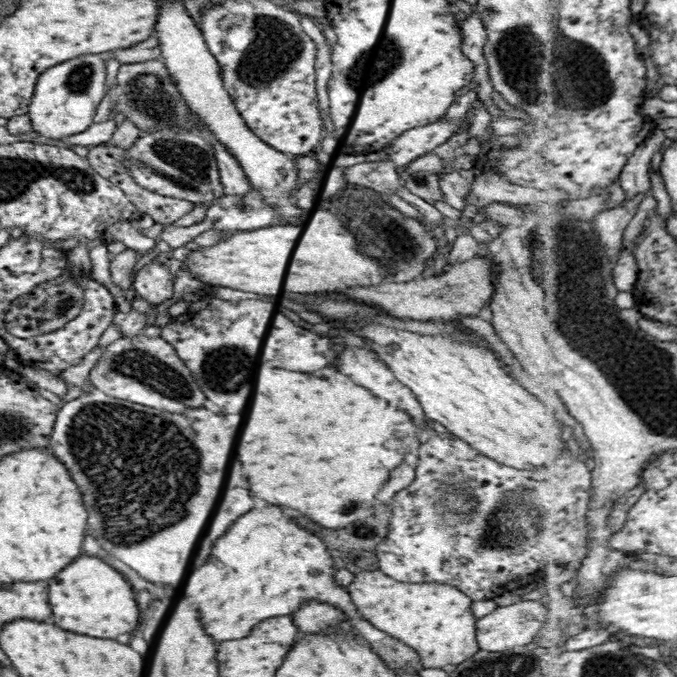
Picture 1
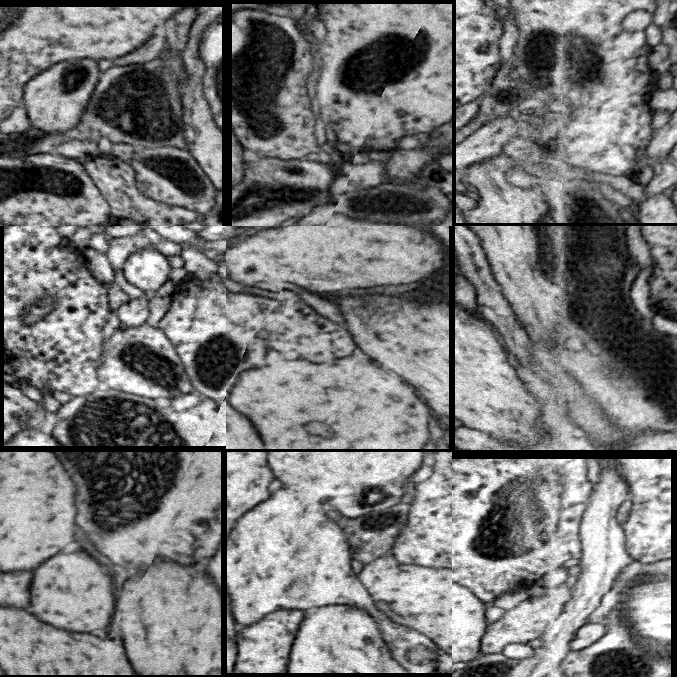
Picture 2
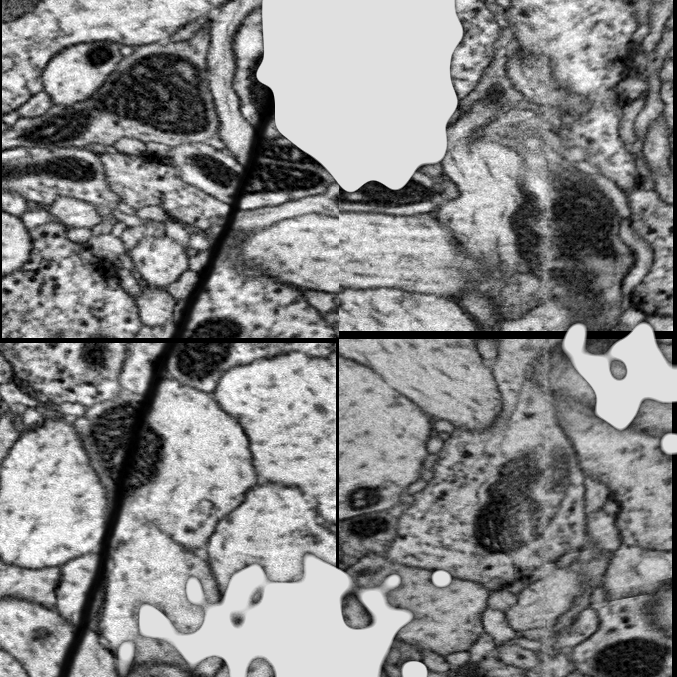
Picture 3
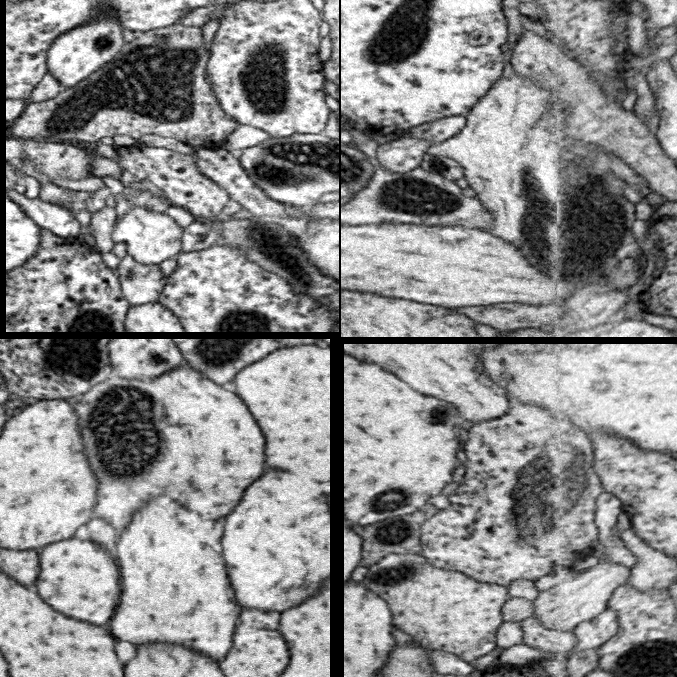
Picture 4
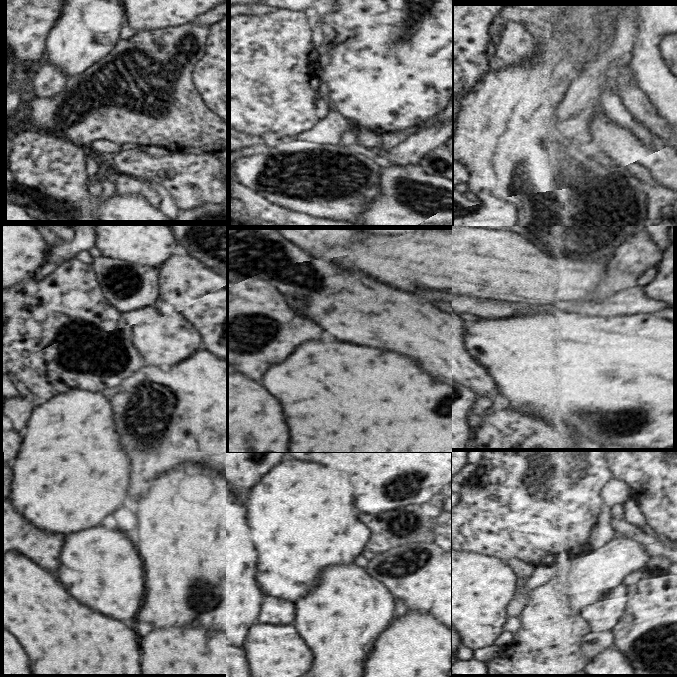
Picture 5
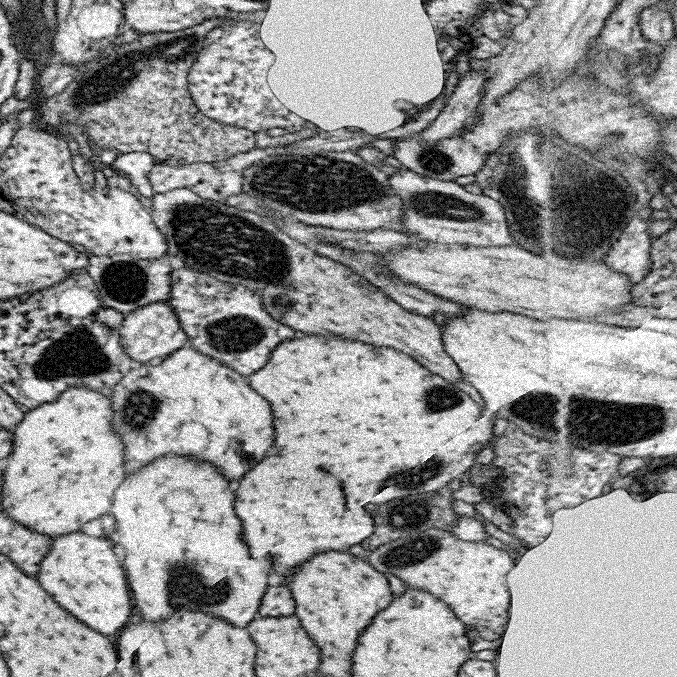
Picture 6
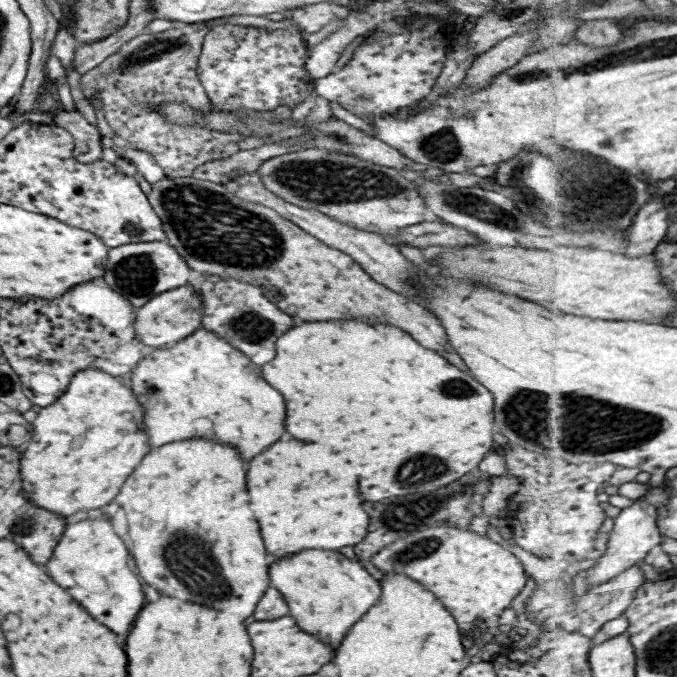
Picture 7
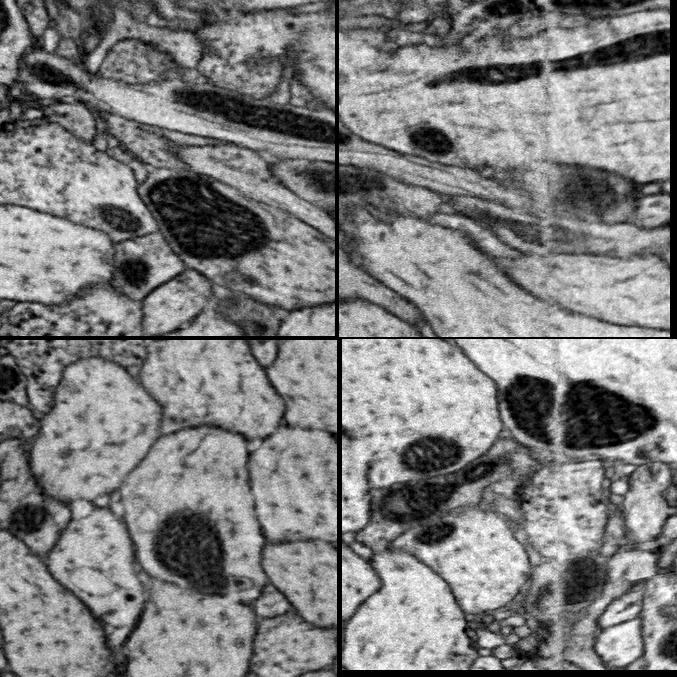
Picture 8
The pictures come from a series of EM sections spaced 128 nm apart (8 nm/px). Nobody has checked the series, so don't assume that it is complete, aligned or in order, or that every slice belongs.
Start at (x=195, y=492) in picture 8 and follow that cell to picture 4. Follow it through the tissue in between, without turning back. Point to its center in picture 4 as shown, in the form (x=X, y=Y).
(x=182, y=598)

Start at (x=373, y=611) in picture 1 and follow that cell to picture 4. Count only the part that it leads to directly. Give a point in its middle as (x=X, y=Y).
(x=444, y=609)

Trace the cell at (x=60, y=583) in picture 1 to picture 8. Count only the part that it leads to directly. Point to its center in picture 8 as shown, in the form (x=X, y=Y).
(x=93, y=559)

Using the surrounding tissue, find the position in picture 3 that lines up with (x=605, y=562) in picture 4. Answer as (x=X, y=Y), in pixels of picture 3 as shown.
(x=591, y=556)

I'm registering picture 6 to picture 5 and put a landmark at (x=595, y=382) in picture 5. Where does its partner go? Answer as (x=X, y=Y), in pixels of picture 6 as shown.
(x=600, y=383)

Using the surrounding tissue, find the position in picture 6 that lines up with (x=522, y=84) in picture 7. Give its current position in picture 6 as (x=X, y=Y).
(x=514, y=90)

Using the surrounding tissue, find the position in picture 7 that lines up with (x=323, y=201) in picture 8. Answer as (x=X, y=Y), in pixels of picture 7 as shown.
(x=327, y=204)

